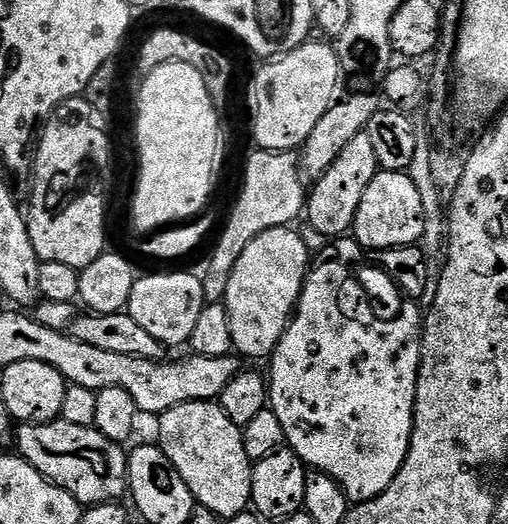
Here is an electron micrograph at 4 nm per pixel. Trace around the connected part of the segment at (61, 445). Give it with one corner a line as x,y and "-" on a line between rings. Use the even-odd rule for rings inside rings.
27,422
16,430
17,453
49,482
63,486
83,507
101,506
118,500
128,490
128,454
119,443
108,440
93,426
52,422

